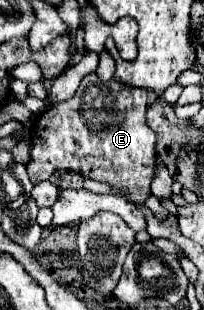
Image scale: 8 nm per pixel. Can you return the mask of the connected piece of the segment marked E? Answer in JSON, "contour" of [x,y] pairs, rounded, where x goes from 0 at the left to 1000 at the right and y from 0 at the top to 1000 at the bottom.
{"contour":[[[466,239],[417,245],[358,316],[279,329],[181,374],[152,419],[152,516],[132,529],[152,587],[191,594],[211,581],[240,581],[270,555],[358,548],[407,574],[446,574],[593,613],[613,626],[613,645],[652,658],[701,658],[711,639],[740,632],[730,606],[750,587],[750,555],[770,542],[760,432],[711,400],[721,342],[730,342],[730,297],[711,297],[701,284],[632,284],[574,258],[495,271],[495,258]]]}

